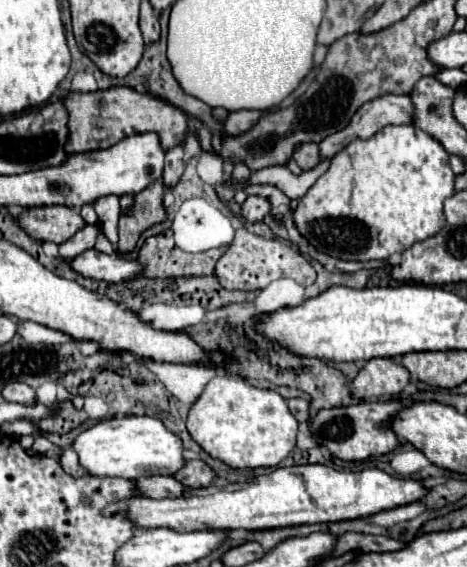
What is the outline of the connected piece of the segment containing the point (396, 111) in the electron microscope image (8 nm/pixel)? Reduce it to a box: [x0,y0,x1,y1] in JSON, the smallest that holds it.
[320,95,414,159]

